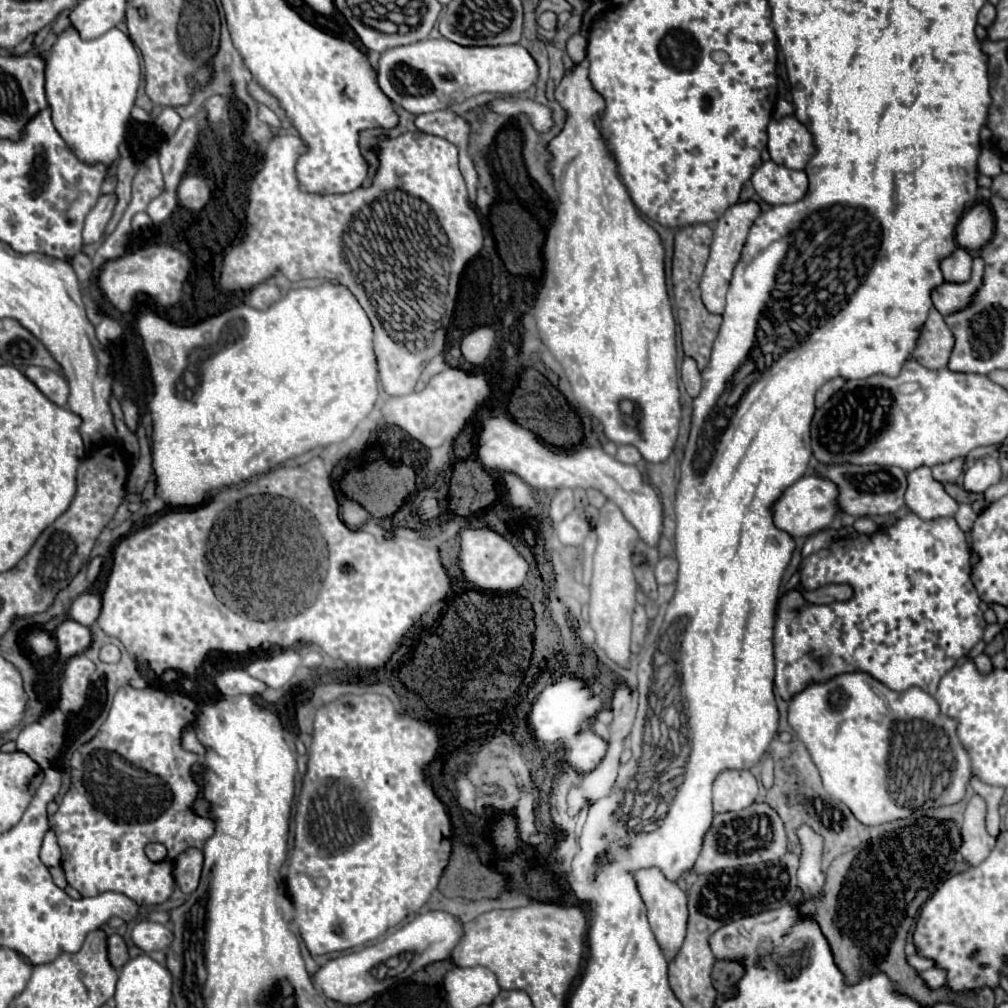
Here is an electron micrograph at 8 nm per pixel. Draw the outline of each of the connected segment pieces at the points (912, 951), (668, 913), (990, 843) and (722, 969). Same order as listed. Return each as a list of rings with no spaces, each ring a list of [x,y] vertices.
[[[909,941],[909,945],[907,945],[907,955],[909,955],[909,963],[911,963],[917,971],[925,971],[925,969],[931,969],[931,967],[935,965],[931,959],[917,955],[917,949],[915,949],[915,945],[913,945],[911,941]]]
[[[641,869],[635,873],[637,879],[637,887],[641,893],[641,899],[647,907],[647,915],[649,915],[649,923],[651,929],[657,937],[657,943],[665,955],[667,961],[673,961],[675,955],[679,953],[683,939],[685,939],[685,927],[687,927],[687,895],[681,891],[681,887],[677,883],[671,883],[665,879],[665,875],[661,875],[661,871],[657,869]]]
[[[973,795],[965,809],[961,835],[965,835],[961,855],[969,865],[979,865],[995,847],[995,839],[985,829],[985,801],[979,795]]]
[[[717,961],[711,973],[711,979],[717,985],[717,993],[719,997],[729,995],[729,991],[733,991],[737,979],[741,979],[743,975],[743,967],[741,963],[733,963],[733,961]]]

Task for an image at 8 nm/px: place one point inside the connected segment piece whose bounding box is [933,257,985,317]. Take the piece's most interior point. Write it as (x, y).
(950, 297)

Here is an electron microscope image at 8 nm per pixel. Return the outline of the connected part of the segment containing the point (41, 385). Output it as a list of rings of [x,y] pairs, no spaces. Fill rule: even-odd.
[[[27,367],[25,369],[25,375],[27,379],[31,379],[35,383],[35,387],[49,399],[53,401],[55,405],[63,407],[67,403],[67,397],[69,397],[69,385],[65,381],[63,375],[55,373],[55,371],[49,371],[49,369],[43,369],[43,367]]]

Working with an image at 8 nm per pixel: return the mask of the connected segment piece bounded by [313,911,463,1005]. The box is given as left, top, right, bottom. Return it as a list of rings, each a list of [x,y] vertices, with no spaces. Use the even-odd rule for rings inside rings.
[[[427,911],[417,915],[413,921],[393,931],[379,943],[369,945],[357,953],[341,955],[337,959],[327,961],[325,967],[321,967],[315,973],[313,981],[321,987],[321,991],[329,999],[343,1005],[359,1005],[371,999],[375,993],[383,993],[397,981],[413,975],[415,971],[437,961],[445,961],[461,937],[463,937],[461,919],[443,911]]]

